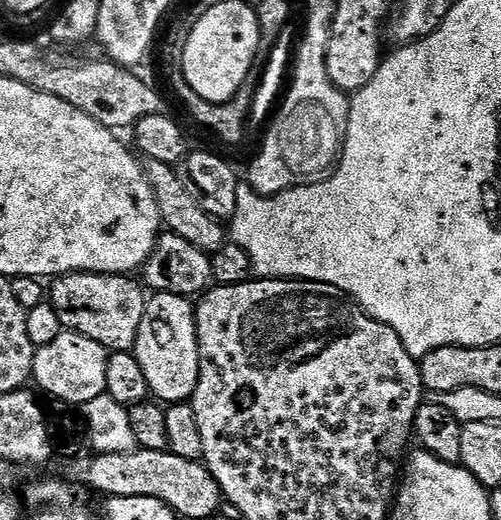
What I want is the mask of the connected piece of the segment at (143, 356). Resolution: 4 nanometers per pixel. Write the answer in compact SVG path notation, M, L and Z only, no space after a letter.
M154 293L145 303L143 324L139 324L139 336L137 337L137 343L133 346L132 353L137 355L139 368L143 368L143 376L147 376L149 393L154 399L165 404L189 402L199 380L197 312L194 303L178 294Z

